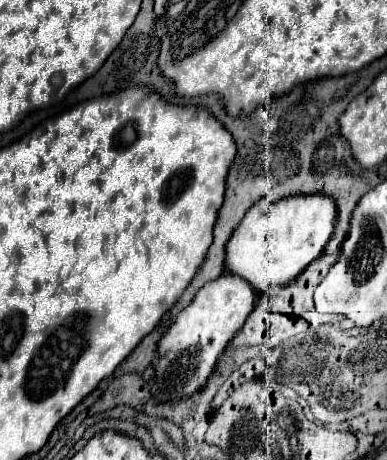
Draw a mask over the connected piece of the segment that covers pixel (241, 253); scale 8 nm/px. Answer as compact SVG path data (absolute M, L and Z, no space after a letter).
M298 195L284 197L272 203L266 213L258 211L258 203L248 209L244 221L234 229L226 253L226 269L242 279L246 279L256 291L268 291L270 287L282 287L294 281L314 259L318 259L334 231L336 223L336 203L332 197Z

